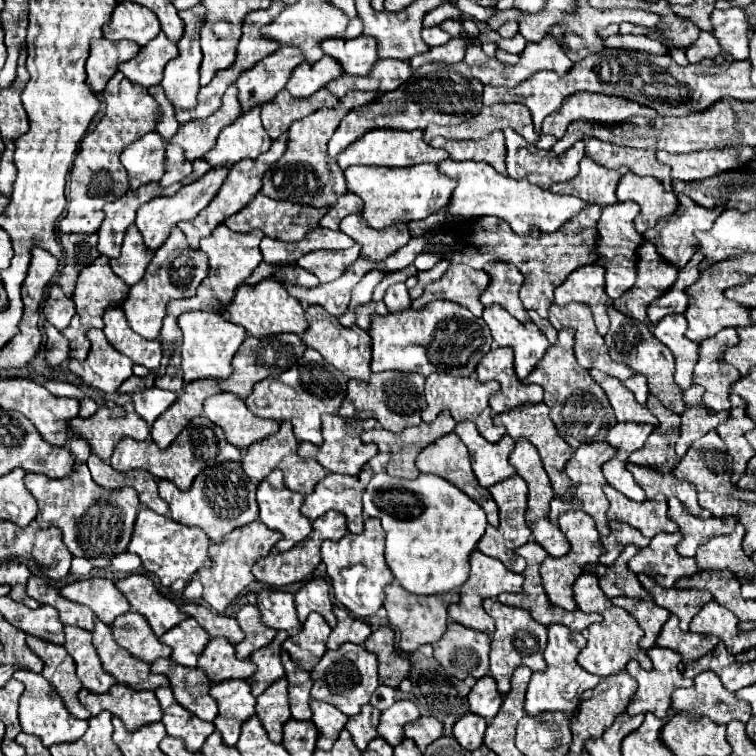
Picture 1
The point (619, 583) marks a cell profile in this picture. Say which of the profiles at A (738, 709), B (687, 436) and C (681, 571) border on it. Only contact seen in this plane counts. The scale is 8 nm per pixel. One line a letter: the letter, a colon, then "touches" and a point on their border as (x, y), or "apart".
A: apart
B: apart
C: touches (629, 567)

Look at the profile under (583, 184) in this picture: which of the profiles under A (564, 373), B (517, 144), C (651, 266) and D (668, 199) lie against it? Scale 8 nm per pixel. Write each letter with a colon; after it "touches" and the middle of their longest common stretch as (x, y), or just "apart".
A: apart
B: touches (573, 177)
C: apart
D: touches (617, 185)

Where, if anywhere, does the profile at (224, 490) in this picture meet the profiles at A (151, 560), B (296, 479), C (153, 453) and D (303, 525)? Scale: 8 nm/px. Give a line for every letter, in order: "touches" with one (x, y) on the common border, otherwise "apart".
A: touches (190, 525)
B: touches (247, 475)
C: touches (196, 476)
D: touches (256, 501)

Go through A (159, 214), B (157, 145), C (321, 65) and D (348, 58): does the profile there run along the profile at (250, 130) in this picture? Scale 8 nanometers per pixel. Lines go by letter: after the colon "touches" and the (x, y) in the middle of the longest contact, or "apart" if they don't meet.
A: touches (221, 166)
B: apart
C: apart
D: apart

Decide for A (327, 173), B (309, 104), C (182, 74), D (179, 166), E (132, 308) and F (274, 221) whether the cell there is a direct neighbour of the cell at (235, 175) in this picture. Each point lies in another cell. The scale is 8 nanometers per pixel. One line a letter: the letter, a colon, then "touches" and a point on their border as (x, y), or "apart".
A: touches (274, 163)
B: touches (279, 135)
C: apart
D: apart
E: touches (186, 239)
F: touches (242, 208)

